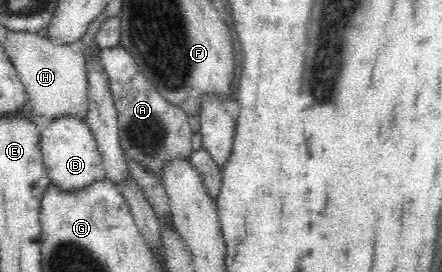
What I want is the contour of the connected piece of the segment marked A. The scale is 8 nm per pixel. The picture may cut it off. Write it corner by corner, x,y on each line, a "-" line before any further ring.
122,46
109,47
99,53
99,60
103,72
107,74
109,80
109,91
117,111
119,139
121,149
125,152
127,160
131,160
149,172
153,172
159,183
162,183
162,173
164,167
173,160
189,160
193,153
191,146
191,134
193,130
189,126
188,116
179,106
169,103
163,96
151,85
151,82
141,73
138,63
133,56

